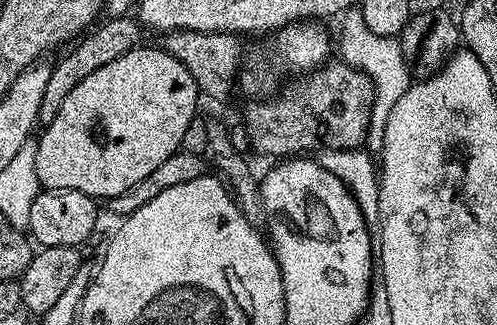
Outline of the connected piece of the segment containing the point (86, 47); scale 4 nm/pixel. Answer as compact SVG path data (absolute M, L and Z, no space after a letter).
M110 16L105 20L107 22L102 24L100 22L78 41L75 41L65 51L67 54L63 56L62 60L51 67L48 85L44 90L44 99L41 100L40 112L38 113L38 121L41 125L45 126L56 118L60 104L64 104L68 92L72 92L72 88L76 88L76 84L80 84L80 80L84 80L84 76L92 76L92 72L96 72L96 68L104 68L104 64L112 64L112 60L117 60L118 57L124 56L124 52L139 45L138 30L140 31L140 26L133 17Z

